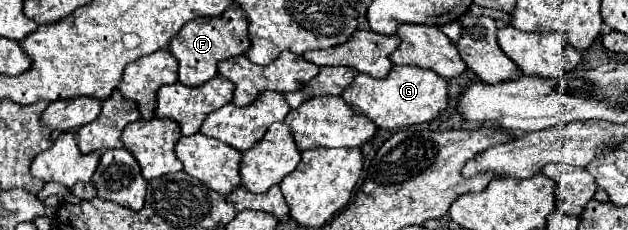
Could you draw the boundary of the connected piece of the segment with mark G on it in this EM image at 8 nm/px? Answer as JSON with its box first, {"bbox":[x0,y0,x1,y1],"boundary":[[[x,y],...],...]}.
{"bbox":[342,65,448,131],"boundary":[[[394,65],[384,79],[374,79],[364,73],[358,73],[350,87],[342,93],[342,99],[360,115],[368,117],[376,127],[386,131],[396,131],[408,125],[432,121],[448,105],[448,87],[446,81],[430,69],[416,65]]]}

